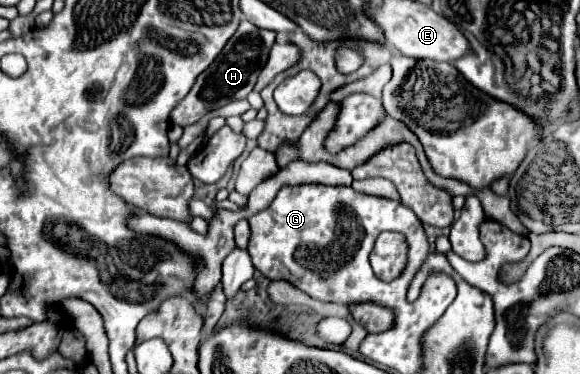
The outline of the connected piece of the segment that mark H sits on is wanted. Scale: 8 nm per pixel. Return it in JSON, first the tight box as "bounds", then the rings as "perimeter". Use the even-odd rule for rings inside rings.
{"bounds":[171,19,277,127],"perimeter":[[[243,19],[239,29],[235,31],[235,35],[229,39],[229,45],[225,45],[225,49],[217,55],[213,65],[209,65],[209,69],[205,69],[197,77],[189,95],[173,109],[171,121],[175,125],[187,127],[187,125],[193,125],[203,115],[207,115],[209,111],[213,111],[217,107],[223,107],[223,105],[227,105],[231,101],[237,101],[237,99],[245,99],[253,91],[253,87],[257,83],[257,77],[259,77],[261,69],[265,67],[265,61],[271,53],[275,37],[277,37],[277,33],[259,29],[253,23],[249,23],[247,19]]]}

